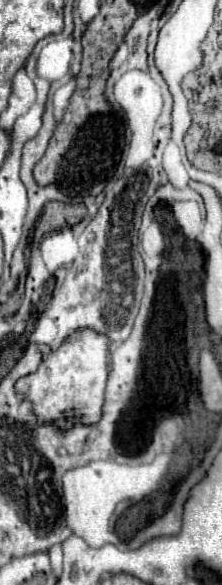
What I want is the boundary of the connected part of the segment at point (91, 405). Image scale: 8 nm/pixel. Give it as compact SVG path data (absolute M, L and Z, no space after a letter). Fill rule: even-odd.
M80 329L66 339L58 351L52 351L38 367L36 373L16 383L16 393L32 403L32 413L38 425L56 425L66 431L76 423L92 425L102 417L104 387L108 379L108 341L92 329Z

